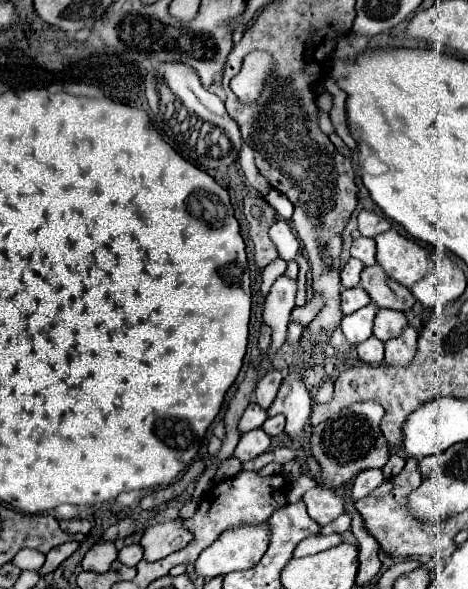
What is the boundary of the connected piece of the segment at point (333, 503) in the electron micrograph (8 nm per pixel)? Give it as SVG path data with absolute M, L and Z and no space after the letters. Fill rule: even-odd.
M319 485L309 489L303 495L303 501L307 505L311 519L315 519L321 527L331 523L343 513L343 499L337 497L331 489L321 489Z

